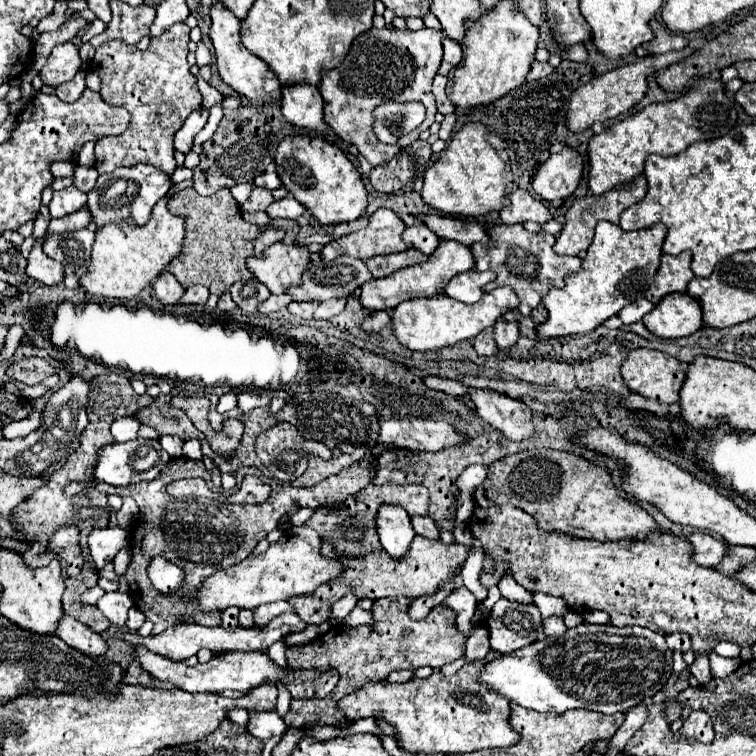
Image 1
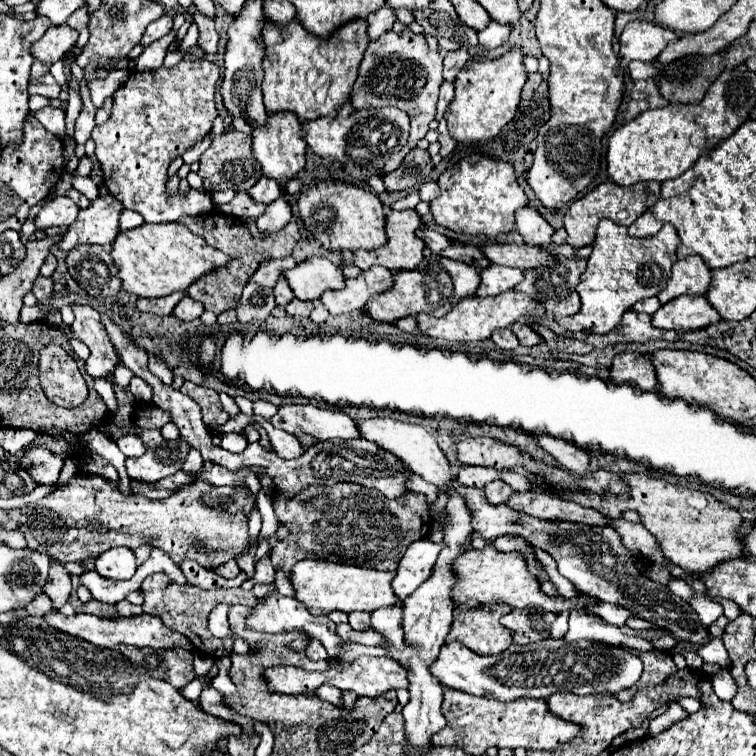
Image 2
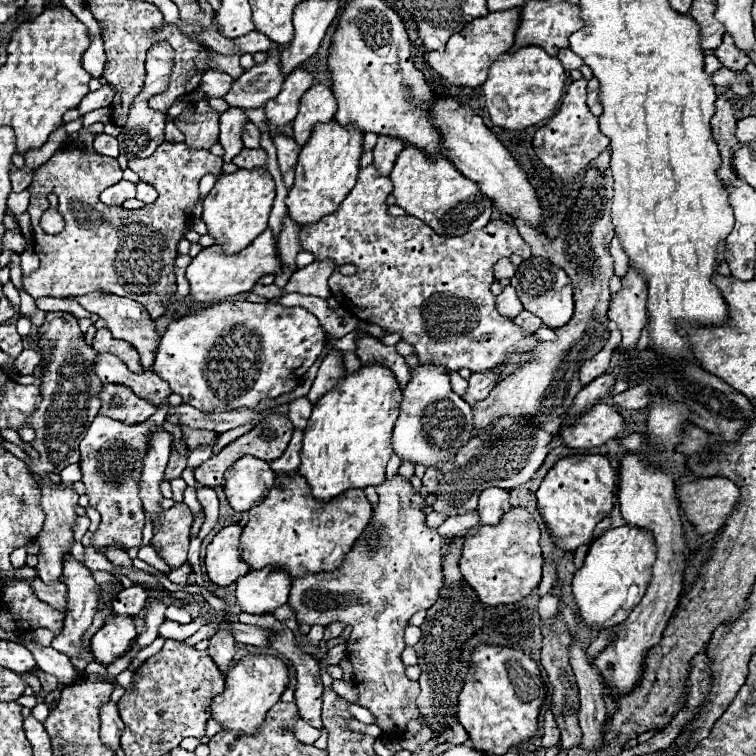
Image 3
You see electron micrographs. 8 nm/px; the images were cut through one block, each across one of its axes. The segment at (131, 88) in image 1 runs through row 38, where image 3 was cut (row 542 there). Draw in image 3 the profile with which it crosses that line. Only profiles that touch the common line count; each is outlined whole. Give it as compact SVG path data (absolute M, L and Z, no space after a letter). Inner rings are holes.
M174 504L174 508L164 510L154 520L154 538L152 548L158 548L160 558L168 564L170 570L178 570L186 562L188 536L192 526L192 512L186 504Z

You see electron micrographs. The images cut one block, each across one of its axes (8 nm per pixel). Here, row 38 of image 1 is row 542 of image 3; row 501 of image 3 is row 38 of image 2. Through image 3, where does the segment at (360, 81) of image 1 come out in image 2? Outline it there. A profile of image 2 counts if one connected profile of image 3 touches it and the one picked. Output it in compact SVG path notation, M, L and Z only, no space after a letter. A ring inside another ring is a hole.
M388 30L376 42L368 44L364 52L364 60L358 70L358 80L352 88L352 98L350 98L352 106L360 110L394 106L394 108L404 110L412 118L410 138L406 146L402 146L402 150L386 162L384 174L396 170L406 154L415 148L418 140L424 138L424 134L428 132L428 126L436 116L436 102L438 102L438 92L440 92L442 82L444 82L442 56L440 52L428 50L428 44L422 34L412 34L410 30L396 34Z

